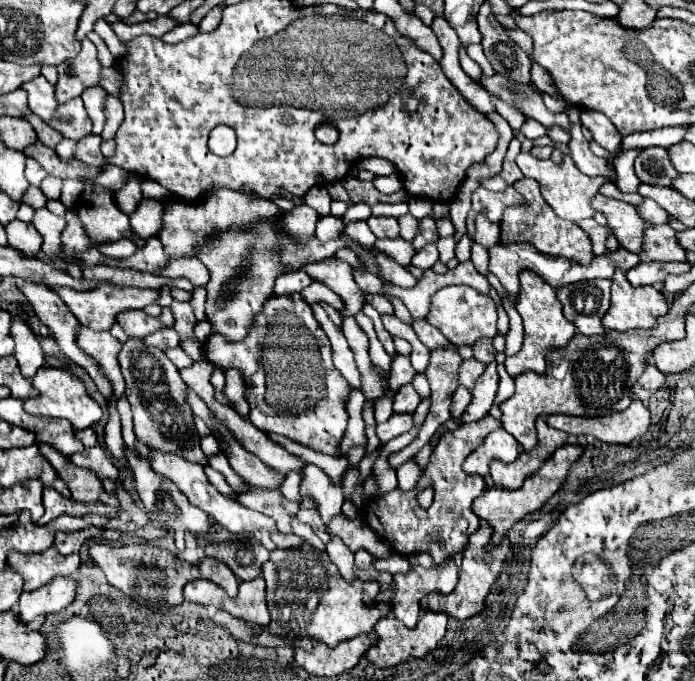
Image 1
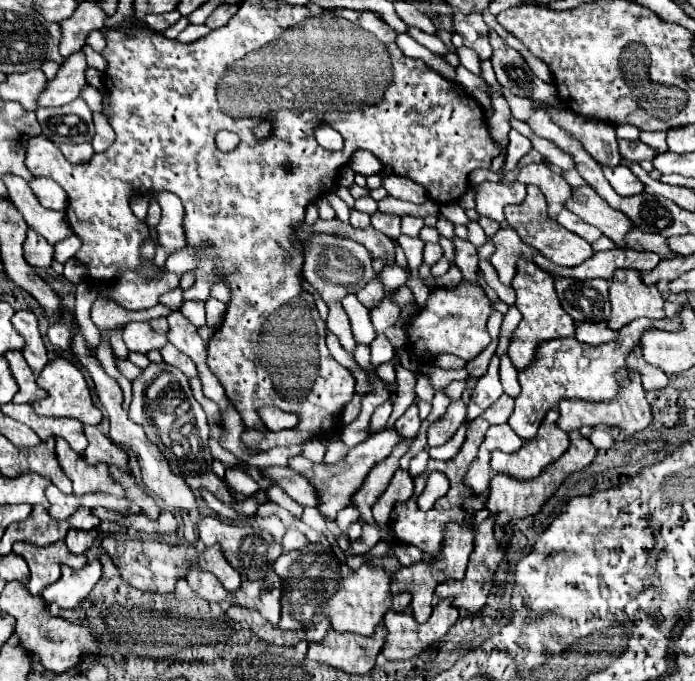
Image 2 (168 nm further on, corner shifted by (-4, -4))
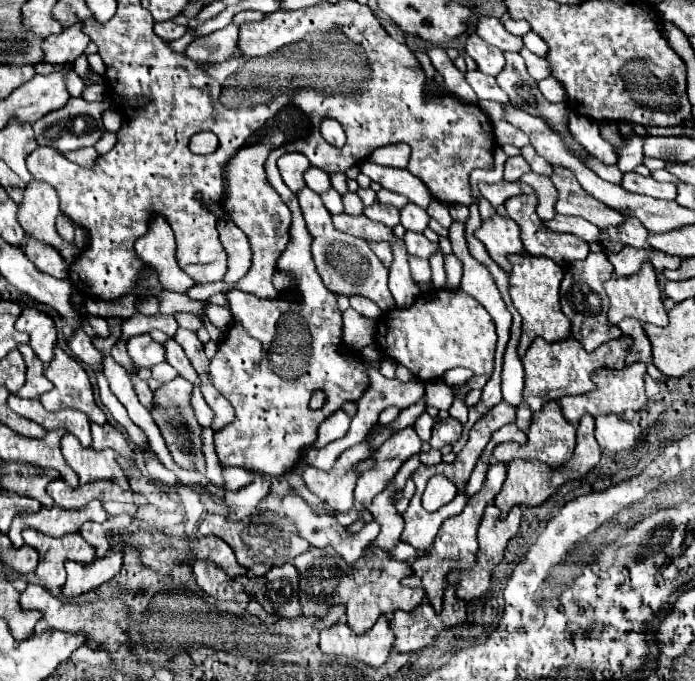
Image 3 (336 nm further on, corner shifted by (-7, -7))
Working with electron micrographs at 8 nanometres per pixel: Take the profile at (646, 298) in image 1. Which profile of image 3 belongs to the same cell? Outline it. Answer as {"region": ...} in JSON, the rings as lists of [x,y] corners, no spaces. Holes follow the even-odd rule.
{"region":[[[645,262],[641,266],[641,270],[633,276],[625,276],[625,278],[611,276],[603,284],[603,288],[609,296],[609,322],[611,324],[619,324],[619,320],[631,316],[631,318],[637,318],[639,322],[651,322],[655,326],[667,326],[667,310],[663,308],[657,276],[655,276],[651,262]]]}

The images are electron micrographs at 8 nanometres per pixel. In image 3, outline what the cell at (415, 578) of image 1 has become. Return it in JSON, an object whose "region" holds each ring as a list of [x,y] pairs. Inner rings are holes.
{"region":[[[491,460],[489,468],[487,468],[487,478],[485,478],[483,488],[477,494],[469,496],[467,506],[465,506],[465,510],[461,514],[457,514],[457,516],[453,516],[453,518],[449,518],[449,520],[443,522],[443,526],[439,528],[437,538],[431,544],[431,548],[411,564],[413,572],[417,576],[421,576],[423,588],[425,588],[425,592],[429,596],[429,602],[433,604],[435,610],[441,610],[441,606],[443,606],[443,590],[447,586],[447,574],[449,574],[449,570],[451,568],[471,568],[475,564],[477,528],[479,528],[481,518],[483,518],[483,510],[499,494],[505,478],[507,478],[507,464],[499,462],[499,460]]]}

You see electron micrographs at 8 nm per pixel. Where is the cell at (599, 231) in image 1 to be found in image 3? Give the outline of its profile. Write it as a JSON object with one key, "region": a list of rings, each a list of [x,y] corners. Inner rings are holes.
{"region":[[[555,214],[551,220],[545,222],[545,226],[553,232],[569,232],[577,238],[581,238],[583,242],[595,242],[599,236],[599,228],[579,216],[561,216]]]}

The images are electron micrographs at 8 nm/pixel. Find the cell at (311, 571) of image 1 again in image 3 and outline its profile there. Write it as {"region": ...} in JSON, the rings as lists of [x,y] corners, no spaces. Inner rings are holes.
{"region":[[[369,546],[365,550],[363,558],[355,564],[346,563],[332,548],[312,547],[305,554],[299,554],[295,558],[295,566],[301,574],[299,601],[303,606],[303,614],[305,616],[311,616],[311,614],[323,616],[329,608],[345,604],[347,606],[347,624],[357,634],[363,634],[363,630],[369,630],[381,614],[389,616],[397,610],[413,610],[425,598],[423,588],[403,588],[401,586],[401,580],[413,574],[411,566],[407,562],[397,562],[395,558],[389,558],[389,554],[377,546]],[[317,580],[320,580],[318,581],[320,583],[316,590],[315,582],[317,583]],[[312,582],[314,587],[312,587]],[[310,589],[315,589],[315,591],[308,592],[307,590]]]}

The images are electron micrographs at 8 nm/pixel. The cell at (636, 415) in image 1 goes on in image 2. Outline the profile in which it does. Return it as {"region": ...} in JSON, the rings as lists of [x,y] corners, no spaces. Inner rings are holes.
{"region":[[[624,369],[620,371],[620,375],[616,375],[622,383],[622,389],[620,389],[620,395],[612,401],[612,403],[586,403],[586,401],[580,401],[580,399],[562,399],[560,401],[560,417],[558,417],[558,427],[566,433],[572,433],[572,431],[580,431],[582,427],[596,427],[596,425],[608,425],[608,427],[616,427],[628,435],[634,435],[634,433],[640,433],[644,431],[650,423],[652,423],[652,411],[650,411],[650,405],[646,401],[646,391],[640,383],[640,375],[638,371],[630,371],[630,369]]]}

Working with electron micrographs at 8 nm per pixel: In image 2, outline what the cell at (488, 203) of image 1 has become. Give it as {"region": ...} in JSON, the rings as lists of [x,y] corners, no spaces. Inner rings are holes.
{"region":[[[482,183],[478,185],[476,211],[482,217],[488,217],[496,223],[504,221],[504,207],[518,205],[526,197],[526,185],[514,183]]]}

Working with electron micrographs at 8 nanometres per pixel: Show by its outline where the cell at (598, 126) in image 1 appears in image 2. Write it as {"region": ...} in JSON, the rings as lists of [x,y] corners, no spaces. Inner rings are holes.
{"region":[[[640,139],[638,141],[620,141],[618,145],[620,145],[620,155],[630,161],[642,161],[642,159],[652,161],[656,157],[656,151],[646,147]]]}

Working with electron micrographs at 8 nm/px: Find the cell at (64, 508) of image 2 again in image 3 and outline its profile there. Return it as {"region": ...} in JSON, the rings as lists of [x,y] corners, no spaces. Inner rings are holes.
{"region":[[[57,478],[47,486],[47,492],[63,508],[83,508],[85,506],[85,486],[71,488],[61,478]]]}

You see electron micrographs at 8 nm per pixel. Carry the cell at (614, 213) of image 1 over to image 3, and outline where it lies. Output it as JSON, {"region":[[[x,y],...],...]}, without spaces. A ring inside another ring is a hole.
{"region":[[[555,168],[551,174],[551,180],[557,188],[557,202],[555,210],[559,214],[569,214],[569,216],[581,216],[595,224],[597,228],[607,228],[607,226],[619,226],[623,222],[623,214],[617,210],[611,210],[609,206],[603,206],[603,202],[591,198],[583,190],[583,186],[577,182],[577,178],[571,174],[567,168]]]}

